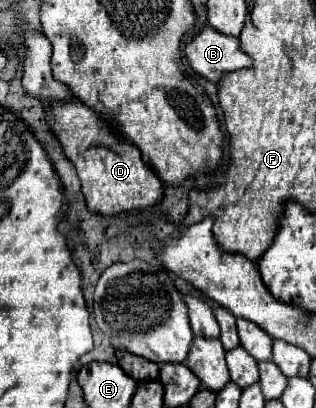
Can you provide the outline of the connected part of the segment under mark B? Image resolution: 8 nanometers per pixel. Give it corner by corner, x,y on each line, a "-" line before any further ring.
205,26
185,46
185,56
191,68
215,86
219,86
225,74
253,66
253,58
241,50
237,38
229,38
211,26

